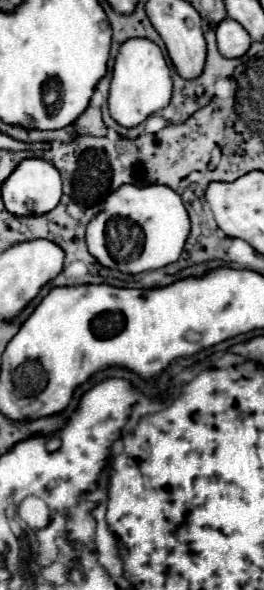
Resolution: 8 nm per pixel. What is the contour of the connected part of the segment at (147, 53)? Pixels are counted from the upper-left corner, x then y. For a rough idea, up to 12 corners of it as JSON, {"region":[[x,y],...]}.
{"region":[[146,38],[120,46],[110,116],[142,124],[172,98],[170,68]]}

